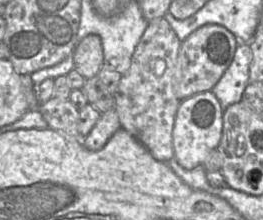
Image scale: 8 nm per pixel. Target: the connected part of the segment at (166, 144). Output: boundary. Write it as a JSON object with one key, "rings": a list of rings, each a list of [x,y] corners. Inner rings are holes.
{"rings":[[[164,17],[150,21],[114,95],[121,127],[143,144],[156,160],[163,162],[174,158],[172,132],[181,102],[175,95],[174,77],[180,45],[181,41]]]}

